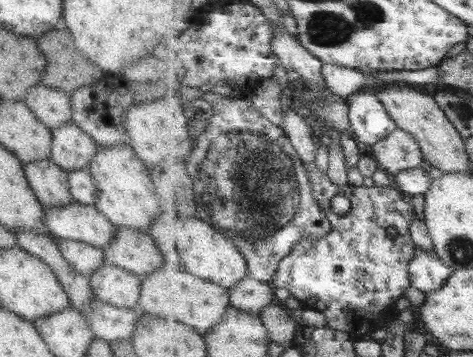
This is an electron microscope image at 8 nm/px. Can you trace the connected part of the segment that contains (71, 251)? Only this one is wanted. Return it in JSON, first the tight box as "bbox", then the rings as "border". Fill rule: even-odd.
{"bbox":[57,239,103,276],"border":[[[62,239],[57,247],[62,258],[80,275],[89,276],[103,265],[103,251],[98,247],[92,247],[82,241],[72,241],[72,239]]]}

